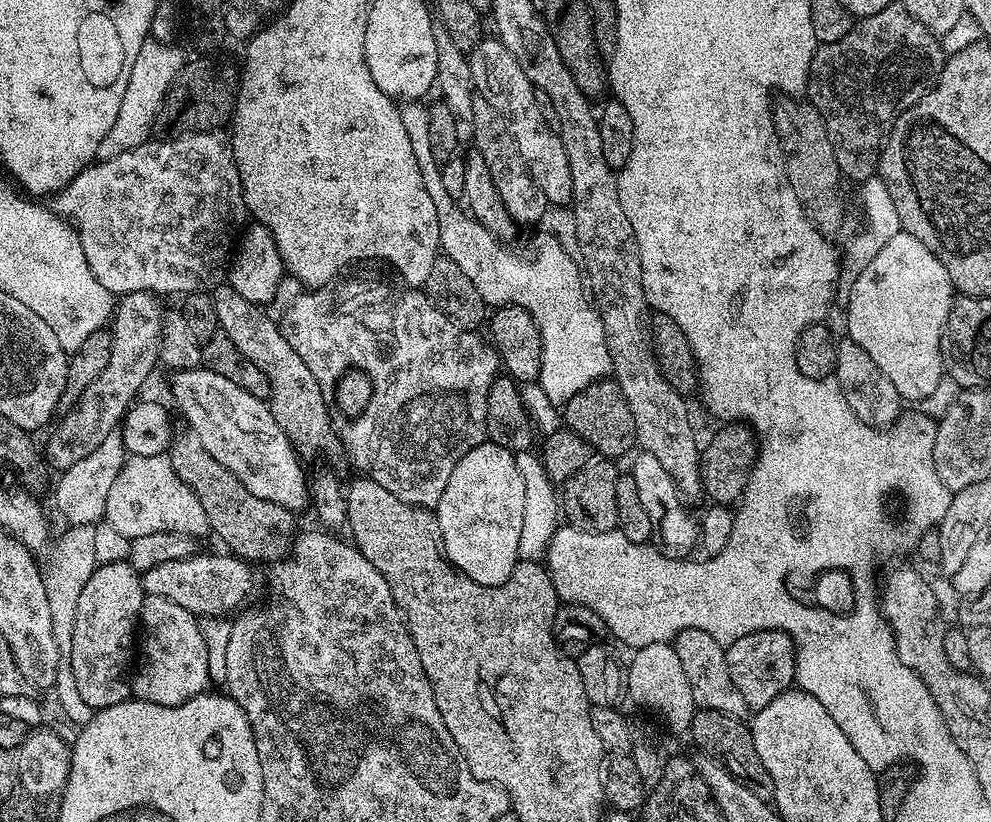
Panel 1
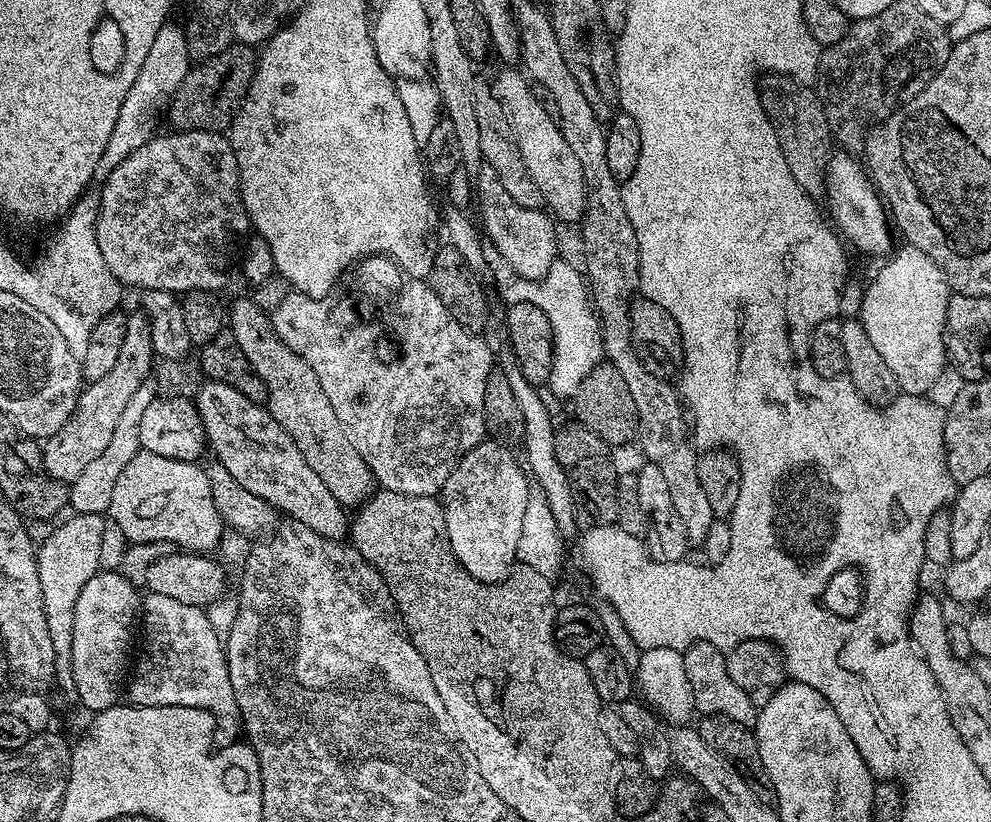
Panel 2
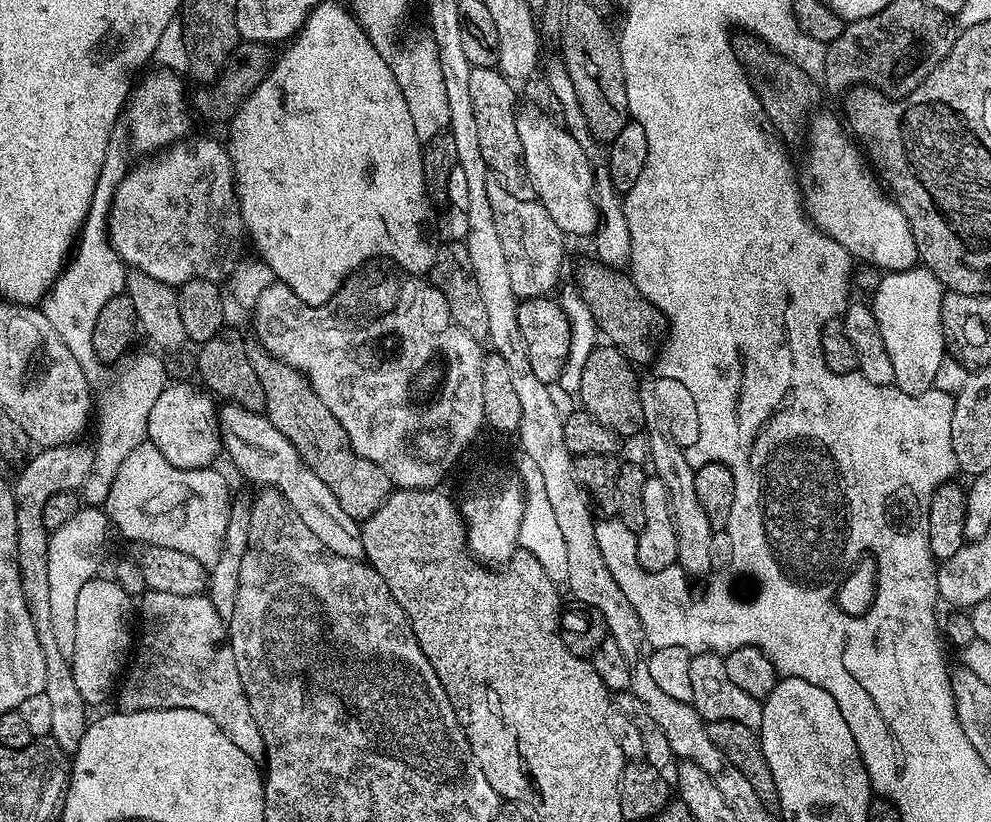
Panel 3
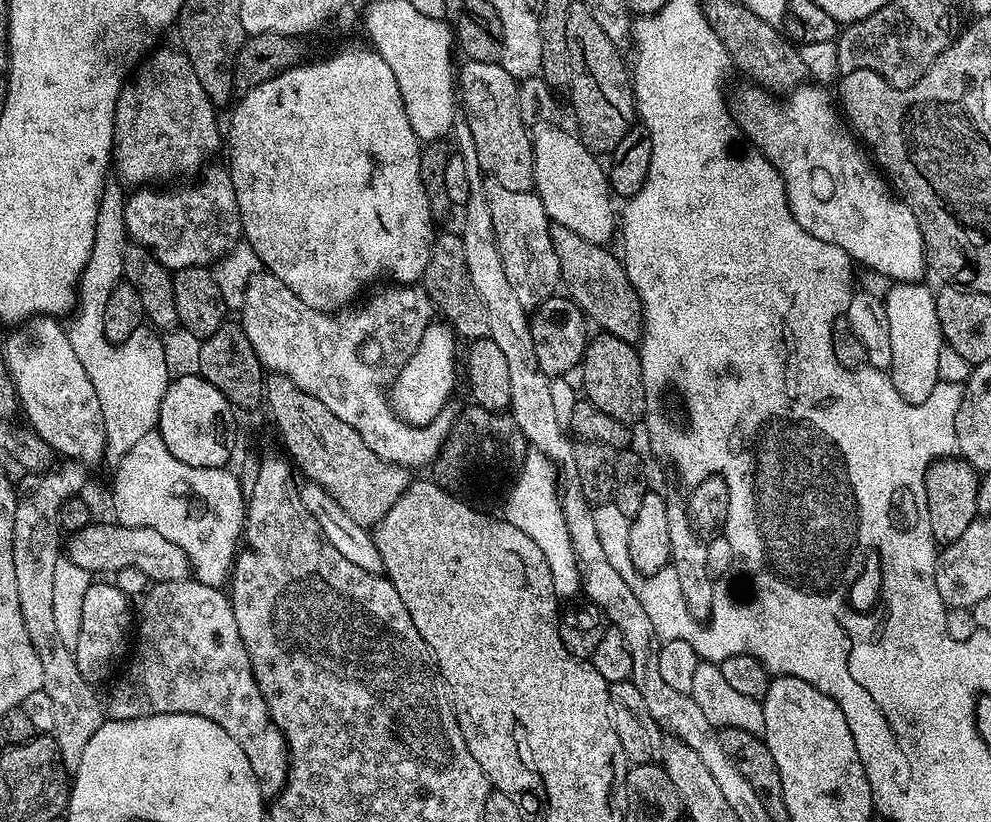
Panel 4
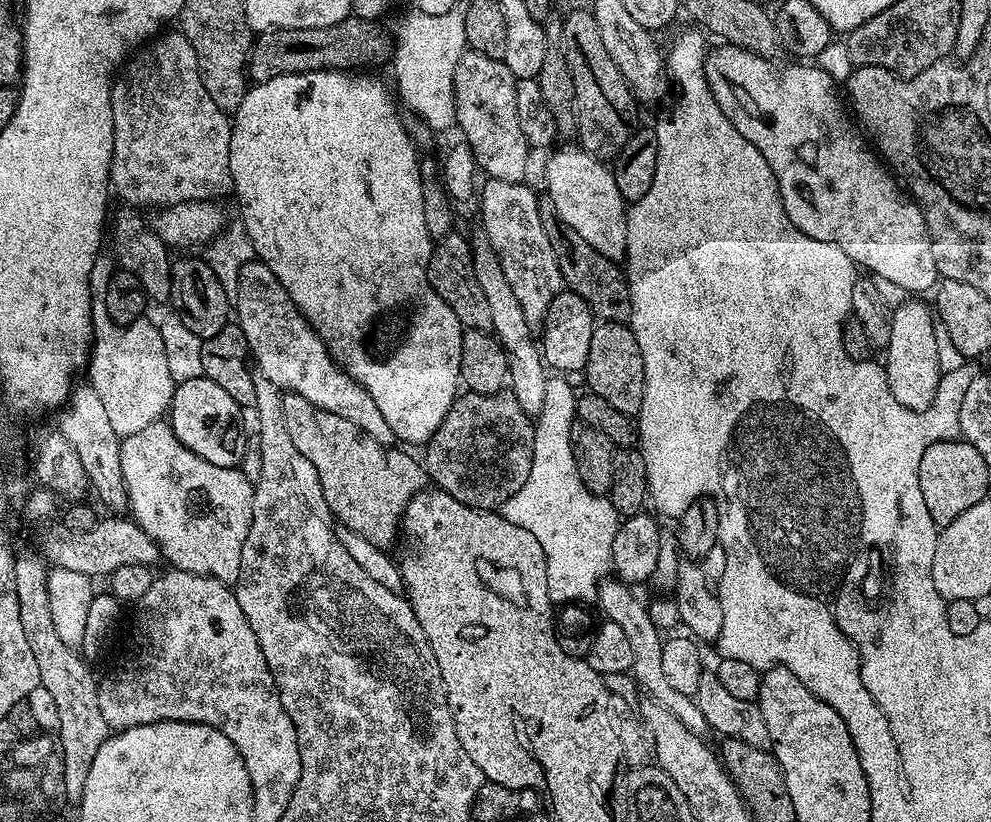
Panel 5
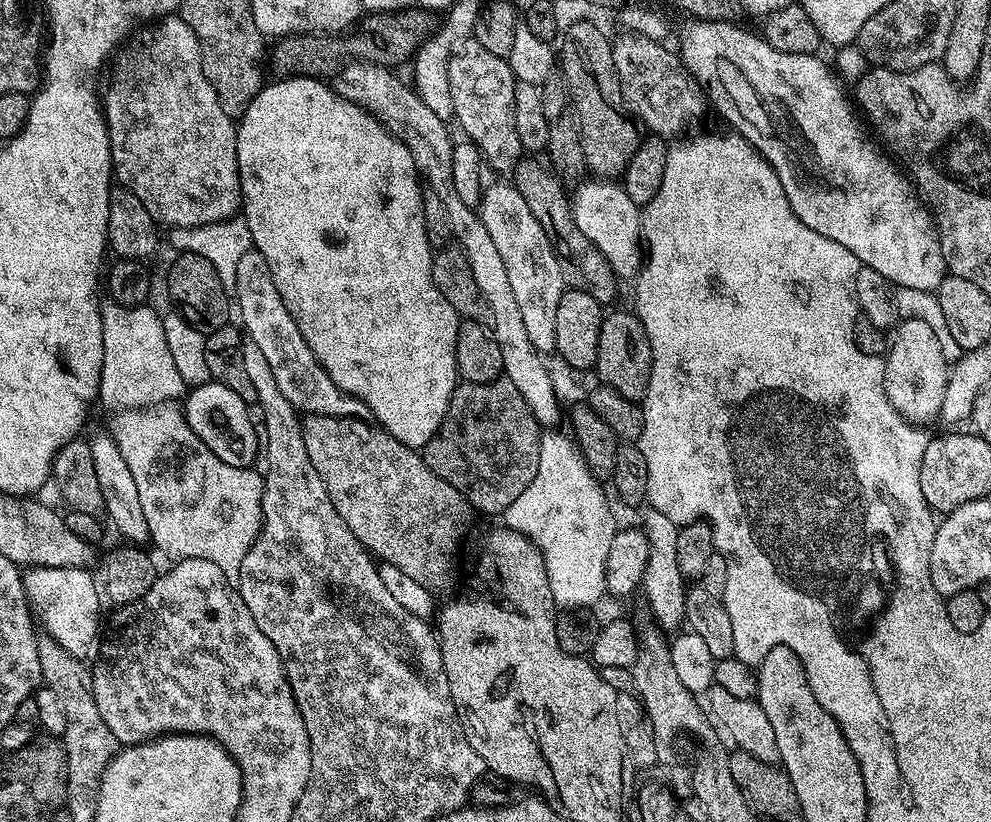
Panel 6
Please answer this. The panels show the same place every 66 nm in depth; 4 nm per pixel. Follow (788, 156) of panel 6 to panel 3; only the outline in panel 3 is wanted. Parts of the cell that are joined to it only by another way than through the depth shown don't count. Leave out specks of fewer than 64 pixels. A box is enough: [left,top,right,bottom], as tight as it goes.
[798,112,918,273]

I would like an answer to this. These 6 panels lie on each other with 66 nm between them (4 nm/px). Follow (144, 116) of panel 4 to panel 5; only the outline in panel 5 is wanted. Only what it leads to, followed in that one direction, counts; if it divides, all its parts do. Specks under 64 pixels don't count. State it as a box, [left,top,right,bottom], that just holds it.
[110,30,232,209]

